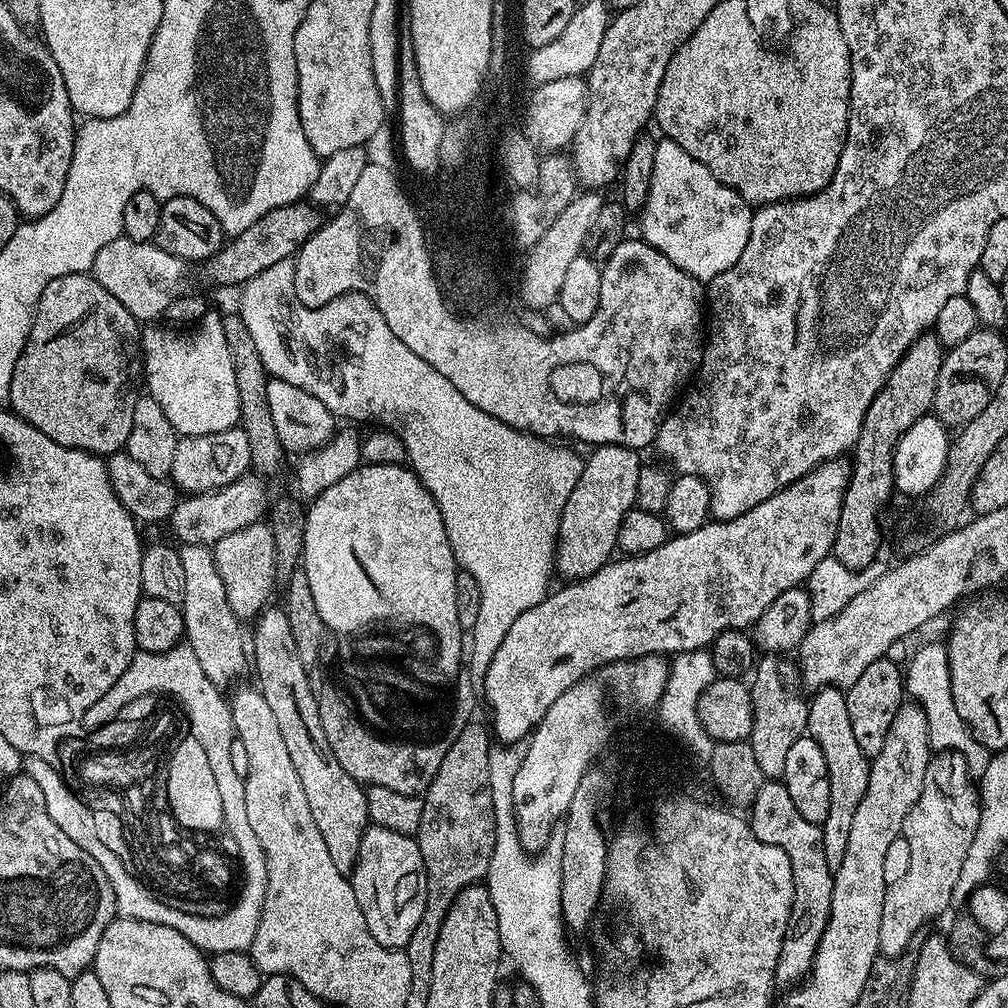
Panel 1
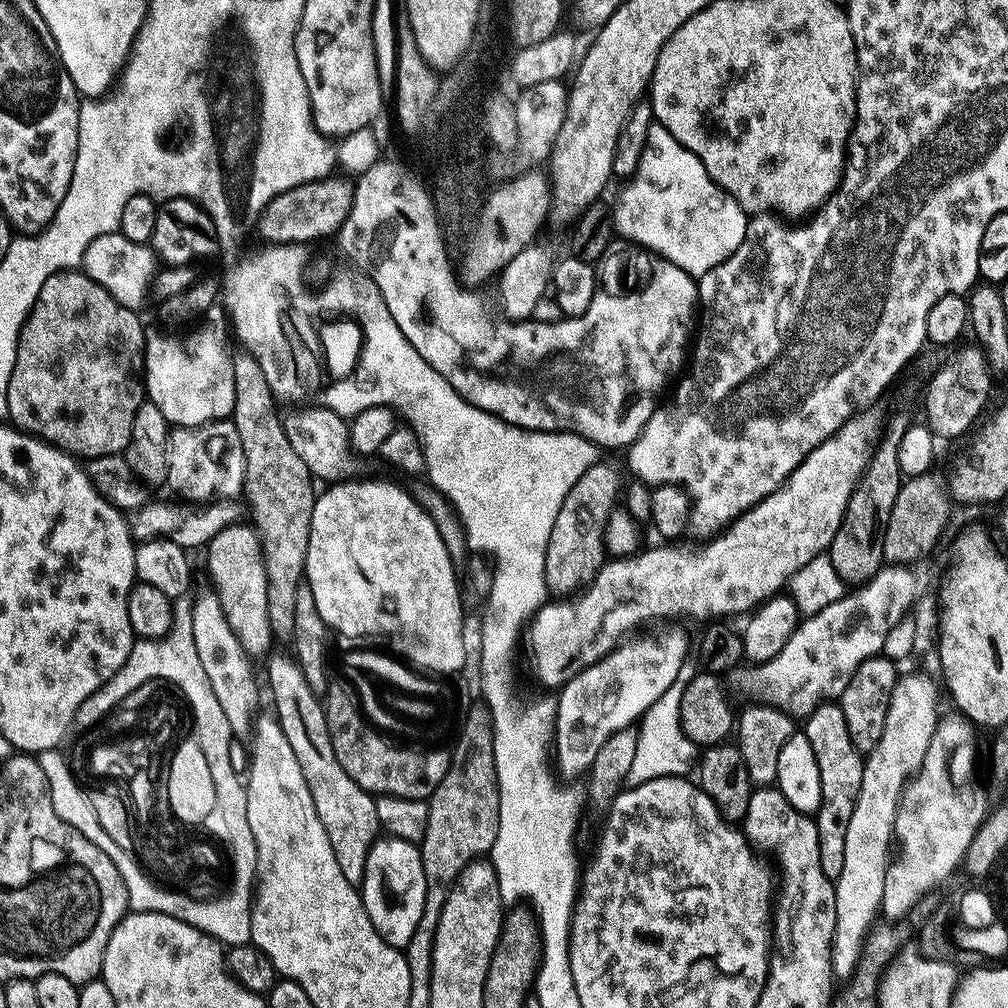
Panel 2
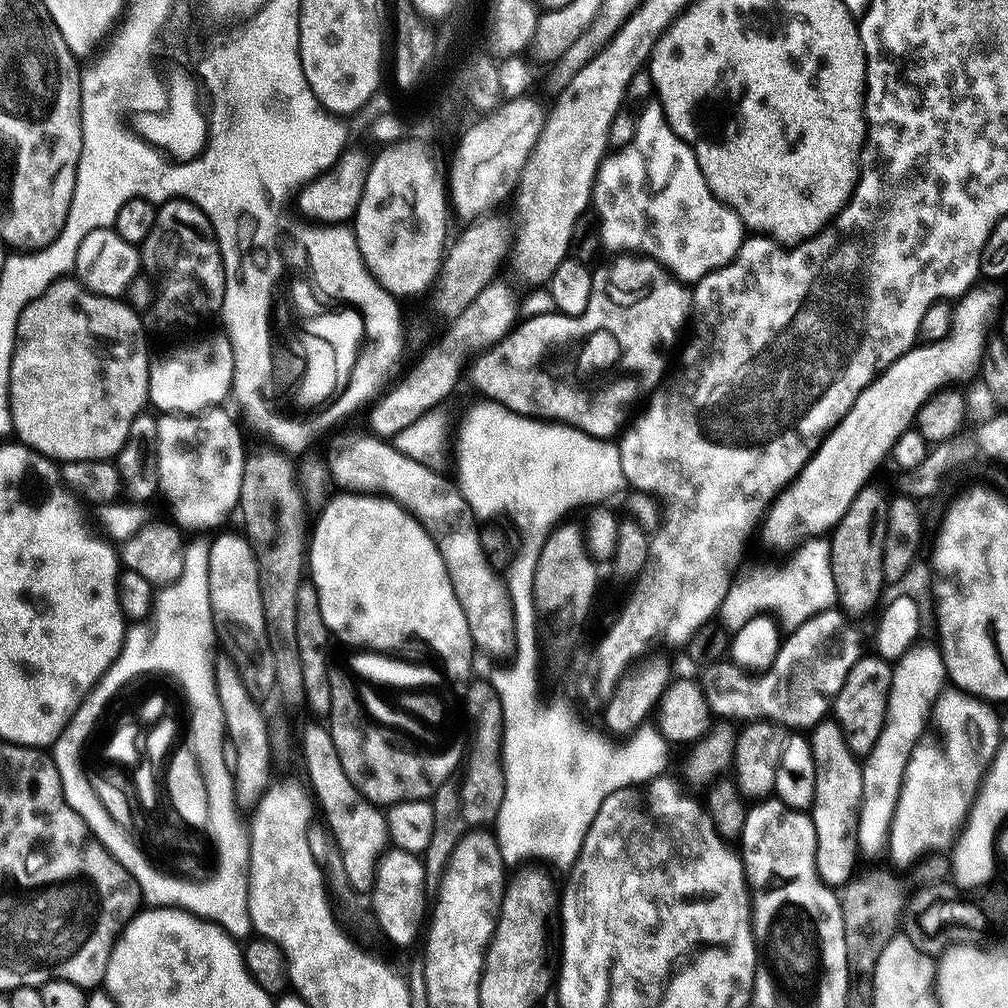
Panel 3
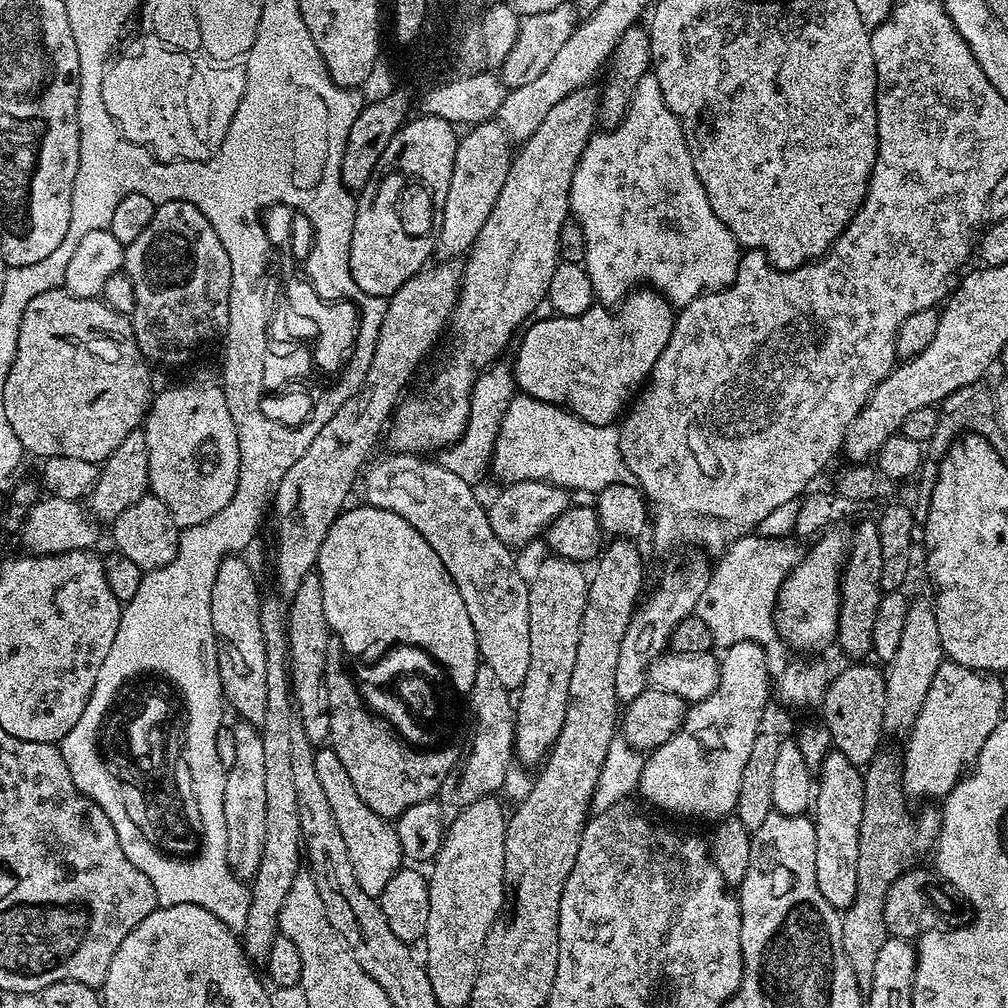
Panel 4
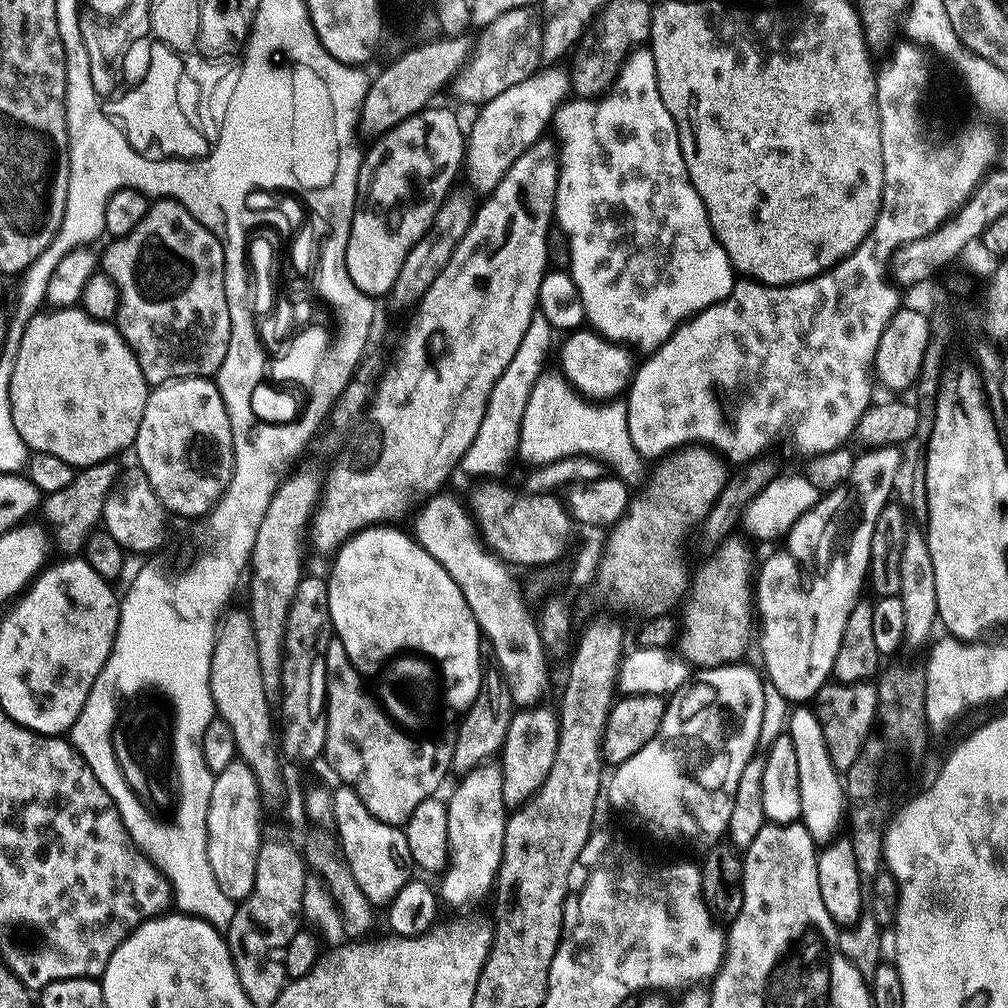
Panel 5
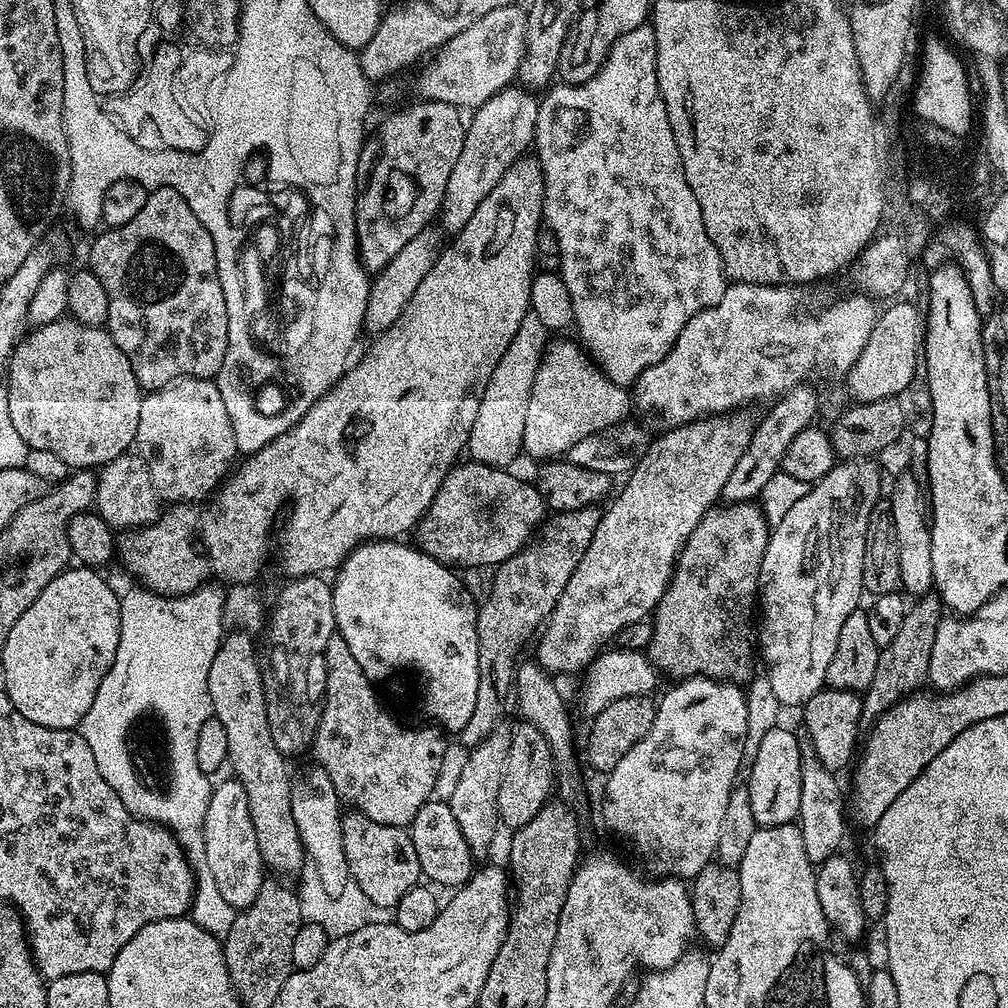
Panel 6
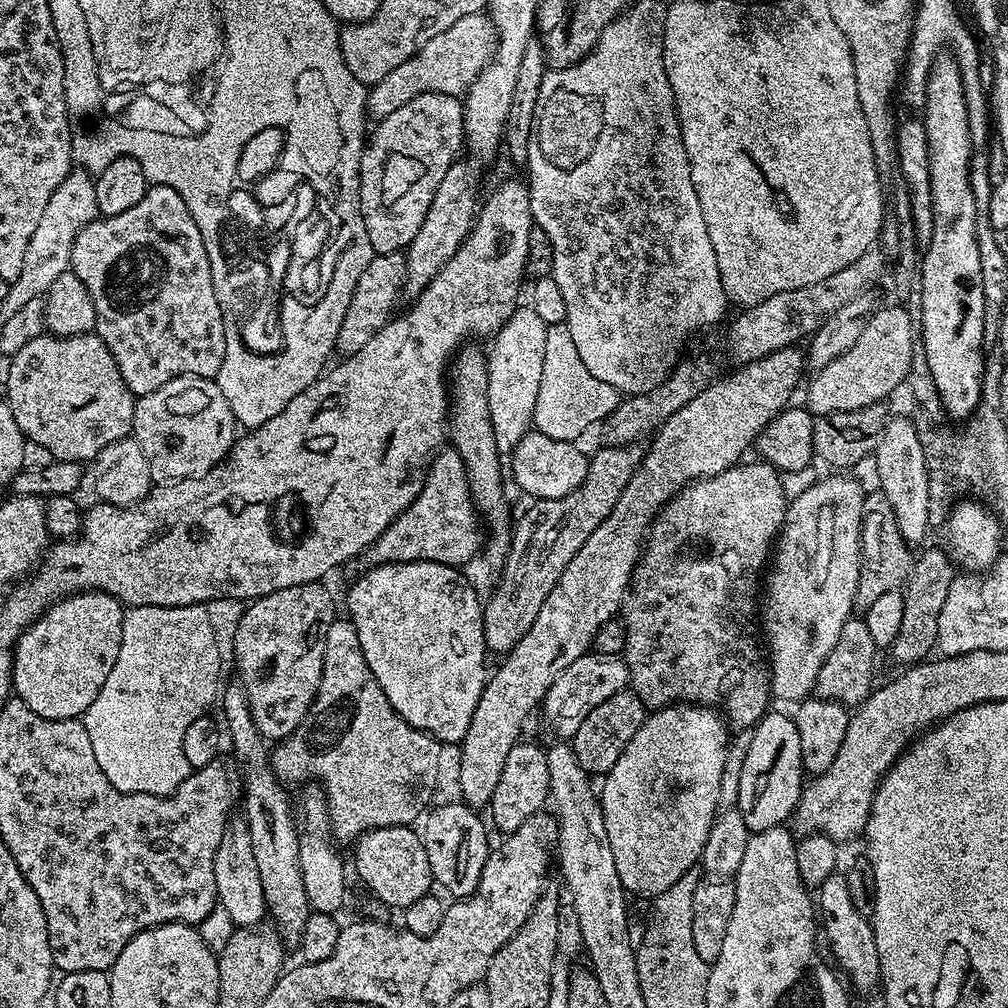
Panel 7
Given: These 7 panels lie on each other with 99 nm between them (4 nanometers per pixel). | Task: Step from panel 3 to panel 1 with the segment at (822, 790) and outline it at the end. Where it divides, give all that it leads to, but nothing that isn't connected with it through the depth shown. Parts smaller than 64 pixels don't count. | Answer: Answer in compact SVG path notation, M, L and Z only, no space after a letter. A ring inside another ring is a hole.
M821 687L813 696L816 697L811 697L808 705L807 735L822 746L822 754L826 754L826 770L830 774L830 814L826 814L826 822L822 826L822 850L826 854L826 862L836 869L842 866L842 858L846 858L850 828L854 826L854 812L866 794L872 766L870 757L854 738L847 695L839 687Z

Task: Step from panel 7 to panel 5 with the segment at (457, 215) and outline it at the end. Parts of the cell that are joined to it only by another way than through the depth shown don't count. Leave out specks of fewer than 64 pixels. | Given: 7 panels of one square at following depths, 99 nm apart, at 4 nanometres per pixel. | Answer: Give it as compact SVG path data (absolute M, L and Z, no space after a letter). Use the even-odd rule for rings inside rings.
M544 66L526 82L518 82L518 86L510 86L510 90L502 90L498 98L485 100L476 121L466 132L466 172L476 182L479 193L493 192L502 182L506 170L514 166L518 158L534 142L545 135L544 127L553 123L556 110L569 99L572 78L569 69L564 66Z

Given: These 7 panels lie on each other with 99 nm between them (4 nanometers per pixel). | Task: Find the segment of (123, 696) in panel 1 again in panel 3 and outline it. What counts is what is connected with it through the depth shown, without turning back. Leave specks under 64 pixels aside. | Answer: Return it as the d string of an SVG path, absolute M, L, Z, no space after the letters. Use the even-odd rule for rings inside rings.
M189 539L184 545L184 561L182 562L182 574L174 582L163 585L155 593L152 602L150 619L147 622L136 622L124 633L124 642L120 646L118 658L106 670L106 674L94 687L92 693L78 706L76 713L70 718L70 722L62 730L62 734L51 745L50 755L56 769L58 778L62 778L62 790L66 802L79 816L84 817L88 823L88 831L95 839L106 846L106 850L114 859L121 864L126 871L138 882L140 895L145 905L153 908L183 908L186 912L193 912L204 920L211 920L222 930L226 930L233 938L247 937L252 932L252 919L248 909L248 832L246 826L240 822L236 807L236 788L232 784L232 772L226 768L222 758L222 746L226 739L224 731L224 715L222 714L222 702L218 702L218 690L216 689L216 660L212 656L212 647L217 647L216 627L212 621L210 610L210 550L209 541ZM159 674L163 679L178 682L178 687L185 703L187 713L187 731L182 740L177 743L177 752L188 752L195 761L197 776L201 779L205 793L206 808L209 810L207 831L210 833L211 843L214 845L214 867L199 880L186 880L183 876L173 876L171 872L152 863L144 854L143 848L132 839L132 835L110 816L110 810L102 802L102 798L96 793L95 783L86 771L84 761L84 745L88 742L94 726L100 721L104 709L112 703L112 699L122 691L126 685L138 682L142 678Z

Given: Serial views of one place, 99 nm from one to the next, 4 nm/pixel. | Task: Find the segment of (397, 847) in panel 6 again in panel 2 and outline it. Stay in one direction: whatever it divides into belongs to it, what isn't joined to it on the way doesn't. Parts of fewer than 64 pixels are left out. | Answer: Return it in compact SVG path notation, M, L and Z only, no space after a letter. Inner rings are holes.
M289 655L275 656L267 663L268 688L276 699L276 721L282 726L282 734L286 734L286 742L290 742L294 749L298 766L302 766L302 778L306 778L306 786L314 798L314 810L318 810L318 818L326 830L326 838L330 838L330 846L334 850L334 858L338 858L342 875L346 882L363 885L366 858L381 831L376 801L371 792L362 790L362 786L358 786L358 782L354 782L346 770L342 770L342 762L334 758L334 746L330 742L321 697L310 690L300 665Z

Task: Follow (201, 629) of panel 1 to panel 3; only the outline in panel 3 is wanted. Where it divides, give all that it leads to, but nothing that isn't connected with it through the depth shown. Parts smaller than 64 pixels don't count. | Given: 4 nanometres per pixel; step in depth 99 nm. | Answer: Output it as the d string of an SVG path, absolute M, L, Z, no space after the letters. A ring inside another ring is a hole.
M220 658L216 660L216 689L218 690L218 702L222 702L222 714L224 715L224 731L226 739L234 742L235 767L232 771L232 784L236 788L237 809L255 809L255 806L264 797L264 791L270 786L268 780L272 776L272 764L274 757L269 742L268 730L269 717L264 717L264 712L259 708L257 697L245 690L236 667L231 660Z

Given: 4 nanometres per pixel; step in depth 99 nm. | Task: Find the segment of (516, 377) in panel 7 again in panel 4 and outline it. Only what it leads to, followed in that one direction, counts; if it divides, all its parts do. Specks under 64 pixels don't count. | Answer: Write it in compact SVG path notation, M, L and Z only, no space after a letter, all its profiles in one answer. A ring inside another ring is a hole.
M485 370L476 377L472 387L472 397L468 399L470 410L466 430L456 443L443 449L438 456L438 462L443 468L450 470L450 474L458 474L458 478L462 478L462 482L473 486L479 485L478 482L483 478L484 472L486 476L489 471L492 455L496 449L496 439L502 426L502 418L510 406L512 397L518 392L518 381L511 371L492 371L496 370Z

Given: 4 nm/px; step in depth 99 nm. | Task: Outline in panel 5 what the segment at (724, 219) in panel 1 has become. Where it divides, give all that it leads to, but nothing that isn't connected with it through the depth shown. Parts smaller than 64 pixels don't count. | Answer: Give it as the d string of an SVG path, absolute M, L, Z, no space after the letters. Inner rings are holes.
M641 46L635 49L621 65L620 73L616 76L616 81L612 84L610 91L597 99L595 103L591 100L572 98L561 104L554 117L555 128L557 132L555 135L558 137L560 177L556 191L554 220L567 234L570 242L570 258L572 259L570 271L574 278L574 286L578 286L578 294L582 298L585 321L600 335L613 340L615 344L631 346L633 349L641 348L644 354L651 354L661 348L670 338L670 334L674 334L676 327L684 321L696 315L697 312L714 306L719 300L725 300L734 283L732 263L729 262L726 250L720 245L710 226L708 211L702 198L698 198L698 190L694 190L690 182L690 174L682 158L674 118L670 118L670 110L666 110L662 102L662 94L658 94L658 78L651 47Z

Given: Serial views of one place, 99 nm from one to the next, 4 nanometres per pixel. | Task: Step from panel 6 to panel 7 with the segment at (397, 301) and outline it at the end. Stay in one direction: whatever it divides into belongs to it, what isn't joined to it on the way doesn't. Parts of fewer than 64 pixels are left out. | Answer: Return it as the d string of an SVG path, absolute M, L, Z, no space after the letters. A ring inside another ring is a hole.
M382 252L373 255L370 266L362 270L362 278L358 278L358 286L354 286L354 298L350 302L350 310L346 310L346 318L342 318L342 330L338 330L335 351L341 357L352 356L382 326L386 326L388 321L393 319L394 311L392 307L396 304L396 299L401 299L404 273L408 270L408 261L404 252Z

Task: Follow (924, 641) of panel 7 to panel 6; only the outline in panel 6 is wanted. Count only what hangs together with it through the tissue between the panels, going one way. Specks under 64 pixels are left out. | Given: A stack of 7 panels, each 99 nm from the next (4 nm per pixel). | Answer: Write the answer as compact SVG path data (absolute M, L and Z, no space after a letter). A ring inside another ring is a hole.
M925 594L913 604L916 605L913 608L911 605L905 611L902 626L898 626L898 630L889 635L880 649L874 679L862 693L864 701L862 721L864 722L875 722L887 708L892 708L905 696L913 695L928 679L930 653L934 651L934 634L942 619L942 605L939 596L935 594Z

